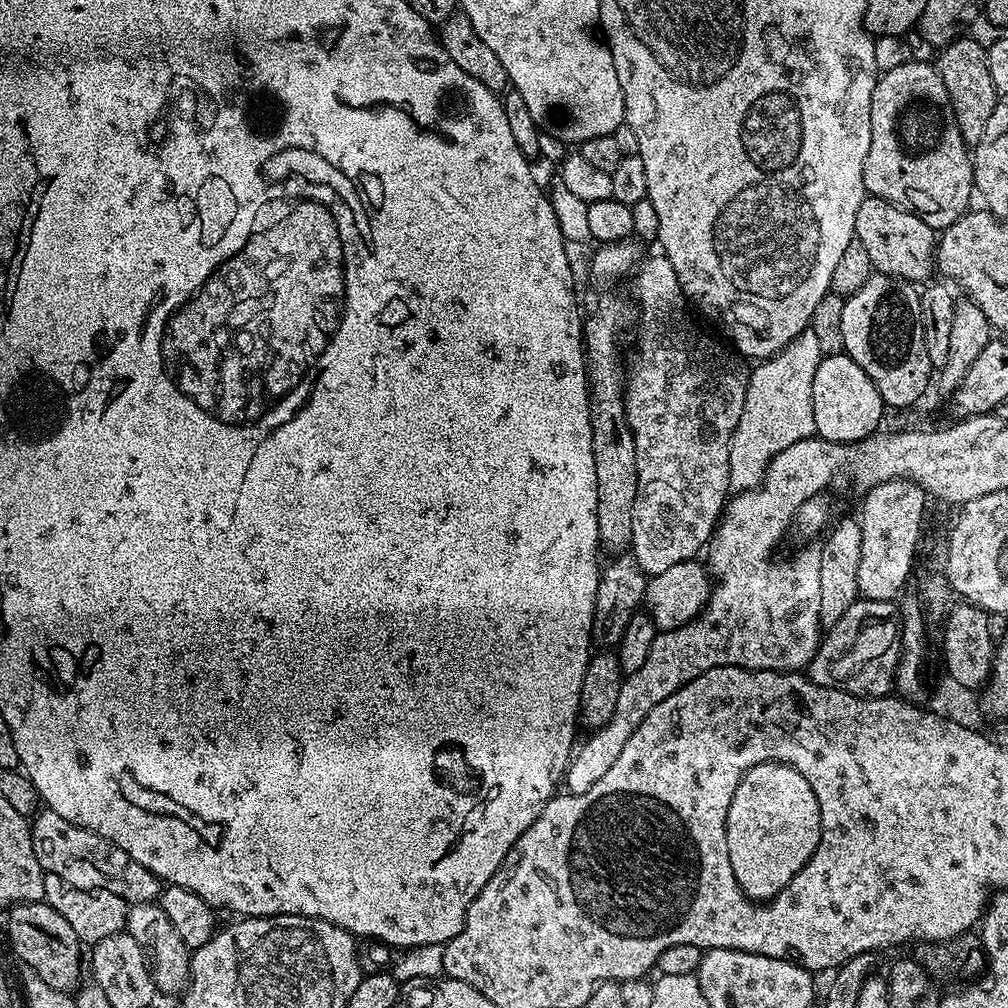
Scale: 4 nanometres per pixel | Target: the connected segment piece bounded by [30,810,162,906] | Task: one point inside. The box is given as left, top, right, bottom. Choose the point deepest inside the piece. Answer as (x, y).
(82, 858)

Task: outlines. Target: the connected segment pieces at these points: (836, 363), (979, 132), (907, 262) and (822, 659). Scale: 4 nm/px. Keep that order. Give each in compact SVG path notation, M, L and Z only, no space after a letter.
M847 354L826 356L821 359L818 374L814 374L814 398L812 401L814 402L816 436L835 444L854 444L868 439L879 429L876 427L879 426L884 412L886 413L886 405L878 394L874 382L870 382L866 370L862 370L862 366L858 366L858 362L851 360Z
M968 34L961 35L939 49L940 57L934 60L934 67L946 86L948 107L964 139L965 145L974 146L990 128L990 114L998 107L994 84L990 82L990 70L986 62L986 48L982 43L971 40Z
M865 195L862 206L858 206L855 237L861 240L863 246L866 246L872 267L879 275L895 276L897 280L921 282L920 280L924 279L927 281L929 279L927 276L934 272L937 233L930 226L926 226L922 217L915 216L914 213L908 212L896 204L886 202L877 196Z
M858 598L838 622L832 624L821 639L806 674L816 685L840 689L852 695L863 695L866 690L889 693L894 682L896 660L900 656L898 608L893 601Z

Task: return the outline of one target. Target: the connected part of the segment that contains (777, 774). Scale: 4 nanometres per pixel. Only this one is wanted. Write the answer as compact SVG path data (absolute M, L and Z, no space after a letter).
M758 763L742 778L742 782L738 784L738 789L734 792L734 798L730 802L730 810L727 811L727 853L730 855L730 864L734 869L735 877L741 890L746 893L748 899L753 902L767 902L778 895L790 881L796 877L798 870L805 865L812 856L814 850L817 849L818 842L821 841L821 811L818 810L818 800L814 796L814 792L810 789L810 784L803 778L802 774L794 770L788 764L780 763Z

